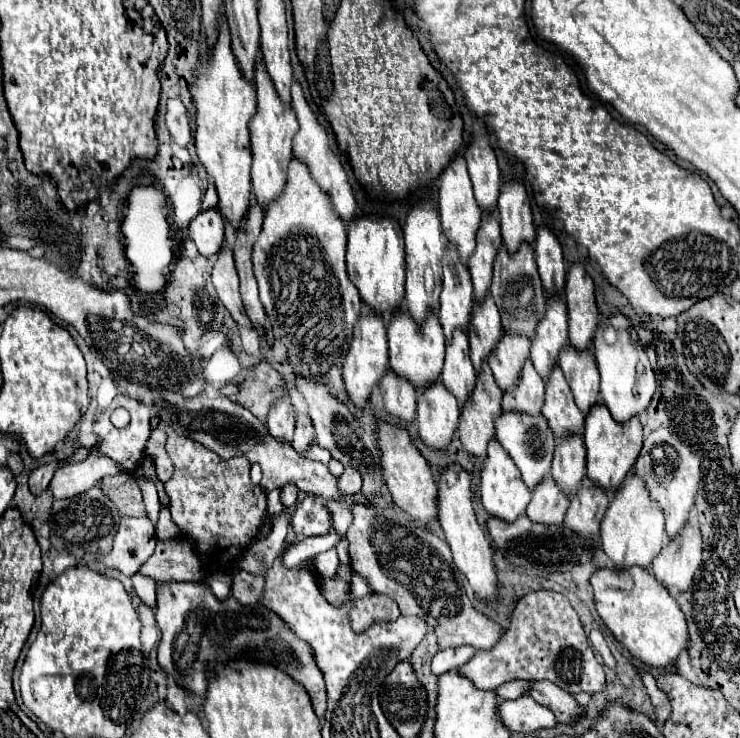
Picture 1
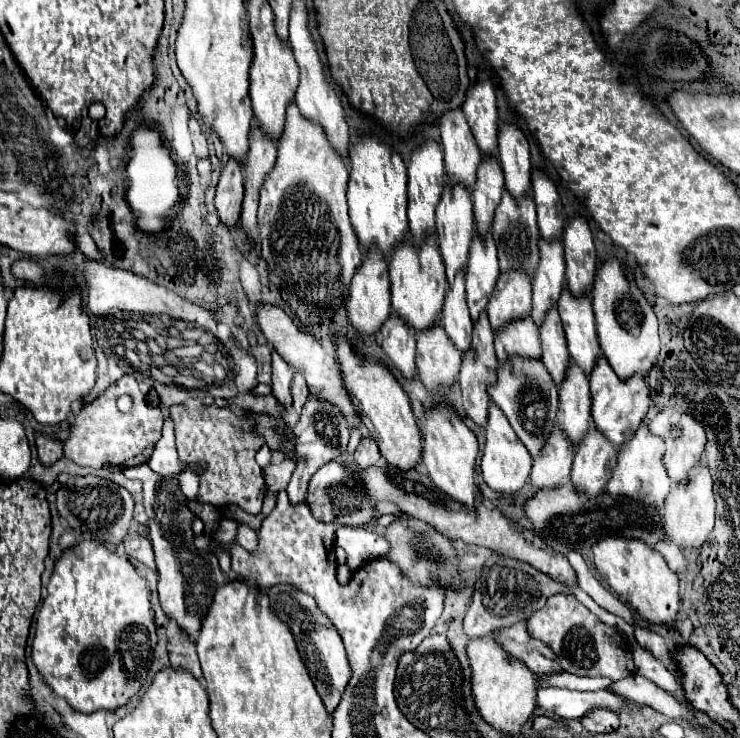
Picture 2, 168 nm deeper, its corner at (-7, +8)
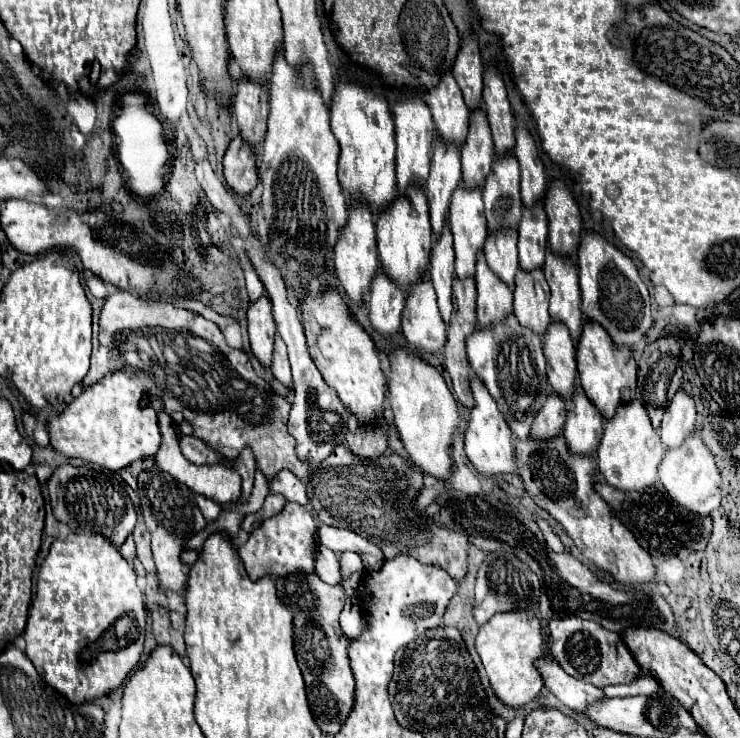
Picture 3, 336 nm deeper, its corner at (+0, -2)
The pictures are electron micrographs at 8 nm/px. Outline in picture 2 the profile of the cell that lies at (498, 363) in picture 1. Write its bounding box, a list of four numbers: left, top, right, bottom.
[487,268,531,330]

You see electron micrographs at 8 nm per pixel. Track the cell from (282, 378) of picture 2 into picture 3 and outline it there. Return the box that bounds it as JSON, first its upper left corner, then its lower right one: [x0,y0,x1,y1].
[248,296,276,370]

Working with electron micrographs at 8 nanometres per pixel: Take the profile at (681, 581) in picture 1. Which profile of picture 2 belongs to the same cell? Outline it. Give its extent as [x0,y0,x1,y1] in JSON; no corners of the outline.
[665,462,715,548]

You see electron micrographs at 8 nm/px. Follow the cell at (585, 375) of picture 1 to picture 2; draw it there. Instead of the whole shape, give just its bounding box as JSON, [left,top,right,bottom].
[557,286,599,374]

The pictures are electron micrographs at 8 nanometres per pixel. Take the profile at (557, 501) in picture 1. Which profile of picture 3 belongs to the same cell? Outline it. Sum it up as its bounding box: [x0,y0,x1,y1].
[530,394,566,442]

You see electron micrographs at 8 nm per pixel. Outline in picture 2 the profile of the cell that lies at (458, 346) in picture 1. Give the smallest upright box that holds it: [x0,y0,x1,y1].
[441,272,471,352]

